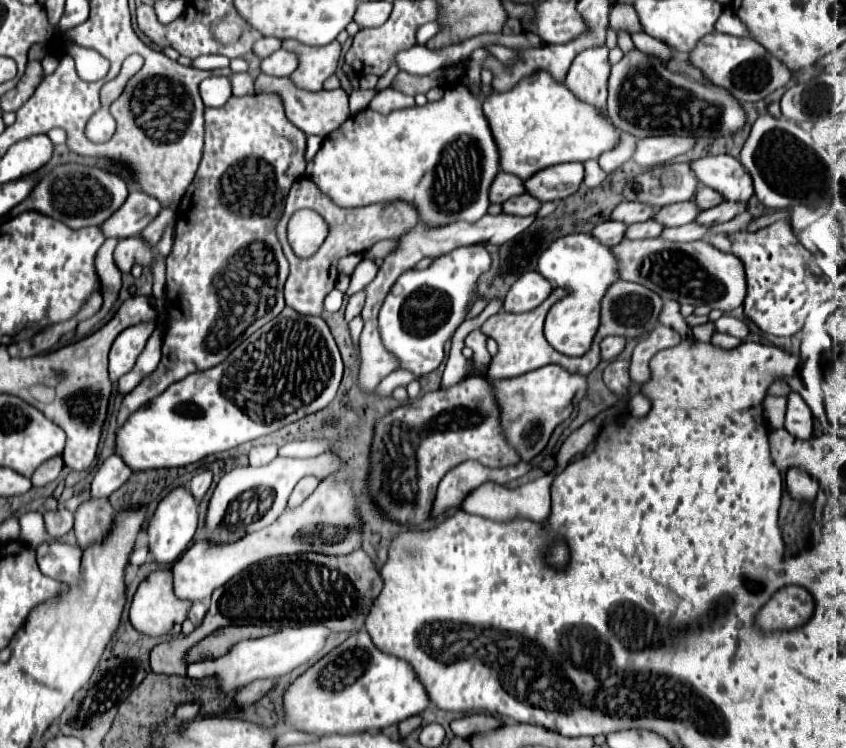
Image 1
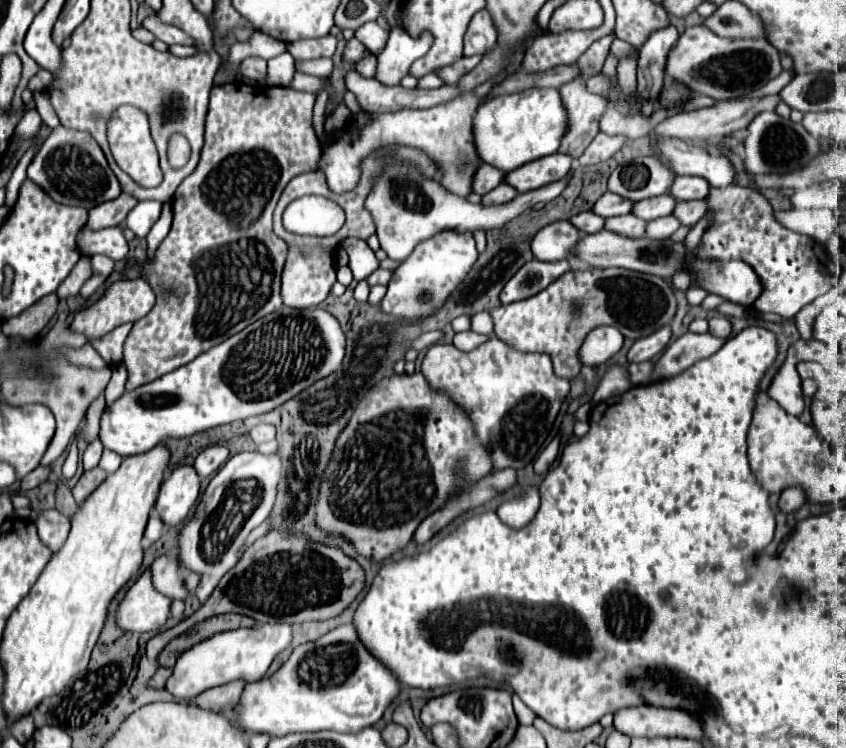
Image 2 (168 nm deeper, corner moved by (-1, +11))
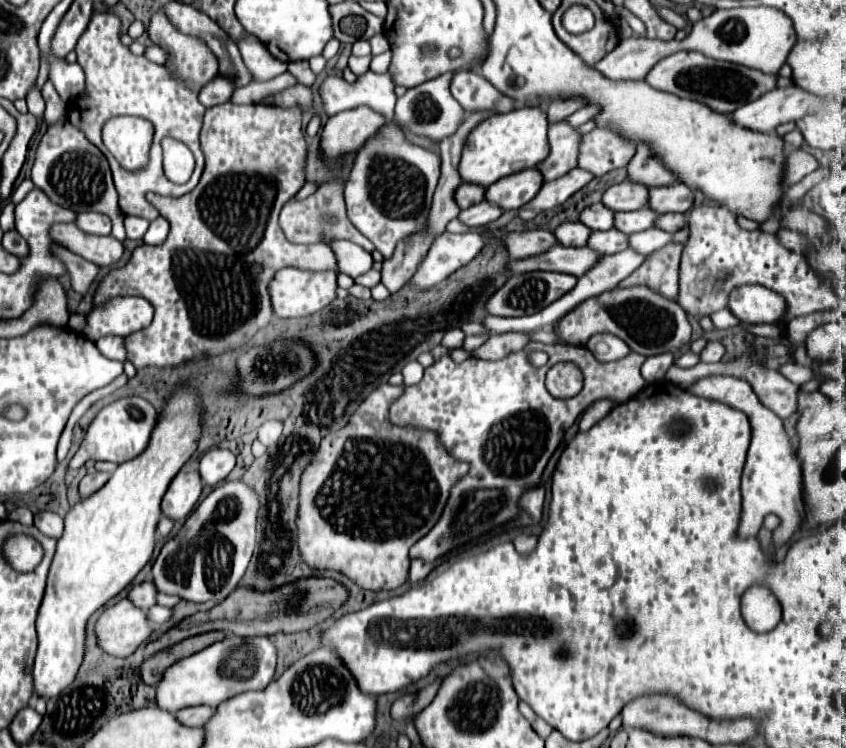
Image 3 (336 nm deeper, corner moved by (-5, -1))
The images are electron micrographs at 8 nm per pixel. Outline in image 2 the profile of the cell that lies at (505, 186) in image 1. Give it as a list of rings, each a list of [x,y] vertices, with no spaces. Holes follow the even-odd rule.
[[[483,163],[477,169],[477,175],[473,179],[473,191],[479,193],[479,195],[485,195],[485,193],[489,193],[491,189],[495,189],[501,183],[505,183],[505,171]]]

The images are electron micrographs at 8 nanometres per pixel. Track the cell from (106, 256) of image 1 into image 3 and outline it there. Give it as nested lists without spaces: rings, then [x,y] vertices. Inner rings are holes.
[[[61,245],[57,247],[57,255],[61,257],[61,261],[65,261],[65,267],[67,267],[69,277],[71,277],[73,291],[83,295],[89,289],[89,285],[93,283],[93,279],[97,277],[99,267],[95,263],[91,263],[91,261],[85,261],[81,255],[71,253],[69,249],[65,249]]]

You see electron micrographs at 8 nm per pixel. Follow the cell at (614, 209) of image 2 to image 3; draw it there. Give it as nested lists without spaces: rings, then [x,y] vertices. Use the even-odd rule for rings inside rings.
[[[595,203],[595,205],[587,207],[585,211],[581,211],[579,221],[585,227],[589,227],[591,231],[607,231],[613,227],[613,211],[609,211],[601,203]]]

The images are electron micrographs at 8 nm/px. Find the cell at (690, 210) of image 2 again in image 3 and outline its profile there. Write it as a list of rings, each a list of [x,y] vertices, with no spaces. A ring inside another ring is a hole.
[[[667,213],[667,215],[659,215],[657,217],[657,225],[653,225],[653,227],[665,229],[667,233],[675,233],[675,231],[679,231],[683,227],[683,223],[685,223],[683,215],[679,215],[679,213]]]

